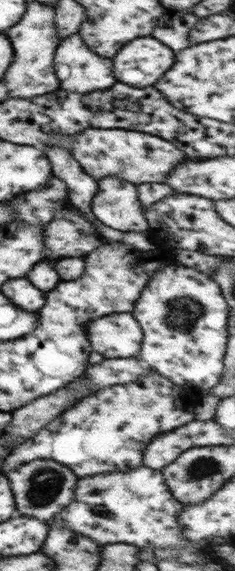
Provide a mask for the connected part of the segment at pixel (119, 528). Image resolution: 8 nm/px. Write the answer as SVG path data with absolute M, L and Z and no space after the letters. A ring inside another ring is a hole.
M152 468L127 469L127 472L109 472L78 479L75 488L75 500L55 516L57 522L67 525L73 533L87 536L102 546L129 542L139 548L183 548L183 546L201 546L197 542L185 540L177 518L183 505L173 498L161 472Z

